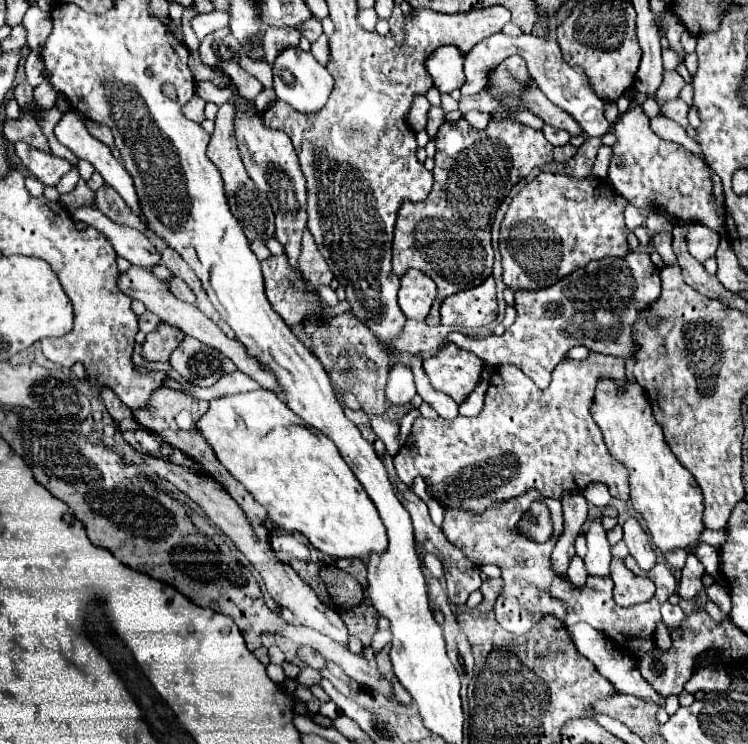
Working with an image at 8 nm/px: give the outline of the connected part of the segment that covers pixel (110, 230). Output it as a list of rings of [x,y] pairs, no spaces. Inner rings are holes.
[[[90,206],[76,208],[72,212],[72,218],[104,232],[106,238],[112,242],[116,254],[126,258],[134,266],[154,268],[162,260],[160,252],[152,246],[152,242],[140,230],[132,230],[128,226],[116,226],[112,220],[104,218],[104,214],[100,214],[100,210],[96,208],[90,208]]]

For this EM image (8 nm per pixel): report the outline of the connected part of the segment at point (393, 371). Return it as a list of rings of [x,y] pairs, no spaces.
[[[394,362],[390,368],[390,378],[386,386],[386,398],[390,404],[408,404],[416,394],[412,372],[408,366]]]

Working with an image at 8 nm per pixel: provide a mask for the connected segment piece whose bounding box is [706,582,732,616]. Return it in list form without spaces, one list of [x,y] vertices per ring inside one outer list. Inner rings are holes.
[[[718,582],[712,584],[710,588],[706,588],[706,594],[708,594],[708,598],[710,598],[714,604],[718,604],[718,608],[720,608],[726,616],[730,614],[730,608],[732,608],[730,594],[728,594],[726,590],[720,590],[720,584],[718,584]]]

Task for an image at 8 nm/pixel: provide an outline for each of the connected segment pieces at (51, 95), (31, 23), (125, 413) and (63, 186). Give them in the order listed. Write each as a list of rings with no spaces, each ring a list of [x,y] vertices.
[[[44,82],[42,86],[34,88],[34,102],[40,108],[52,108],[56,102],[56,90],[50,82]]]
[[[32,4],[24,16],[22,26],[28,32],[28,46],[30,50],[42,50],[46,44],[46,38],[52,32],[52,20],[48,12],[42,12],[36,4]]]
[[[102,390],[102,392],[100,392],[100,398],[102,398],[102,402],[104,402],[106,410],[110,412],[112,420],[120,426],[124,440],[126,440],[128,444],[132,444],[132,446],[134,446],[134,432],[138,430],[138,422],[134,420],[132,410],[128,410],[128,408],[118,400],[118,398],[114,398],[114,400],[112,400],[112,396],[114,396],[114,394],[112,394],[112,390]]]
[[[72,166],[72,170],[56,184],[56,188],[58,188],[58,192],[60,194],[68,194],[68,192],[72,192],[74,188],[76,188],[76,184],[78,184],[78,180],[80,180],[80,176],[78,176],[78,170]]]

